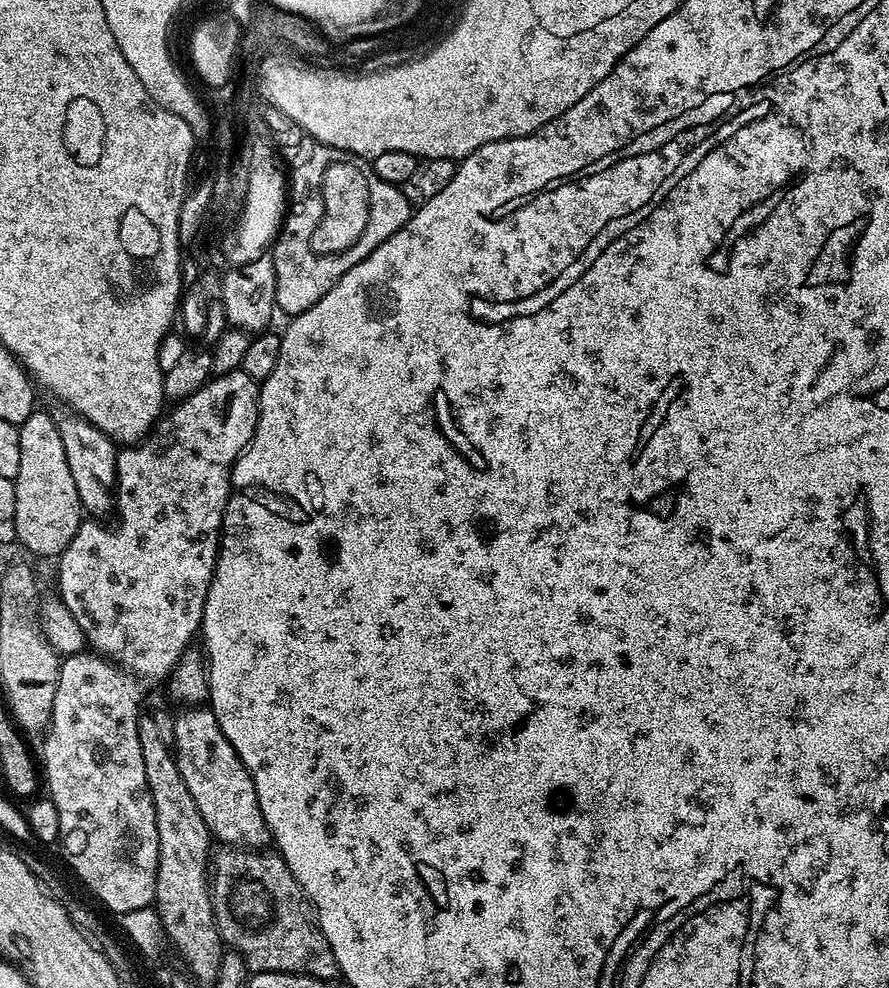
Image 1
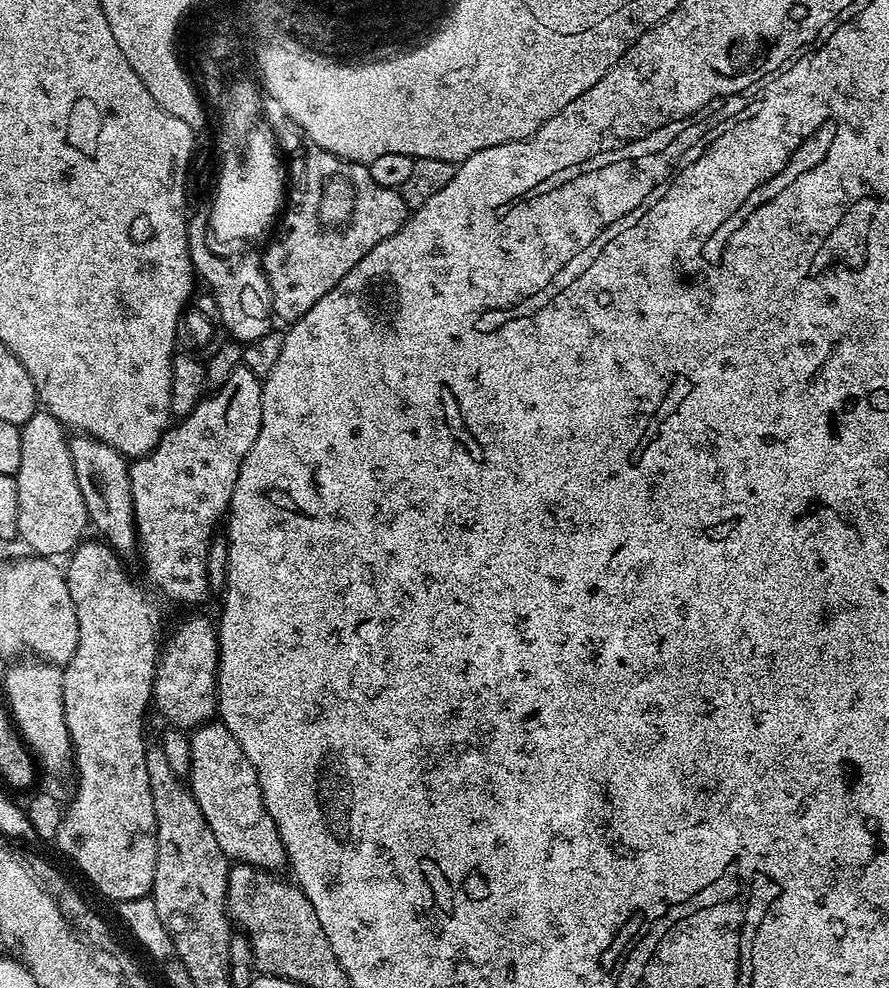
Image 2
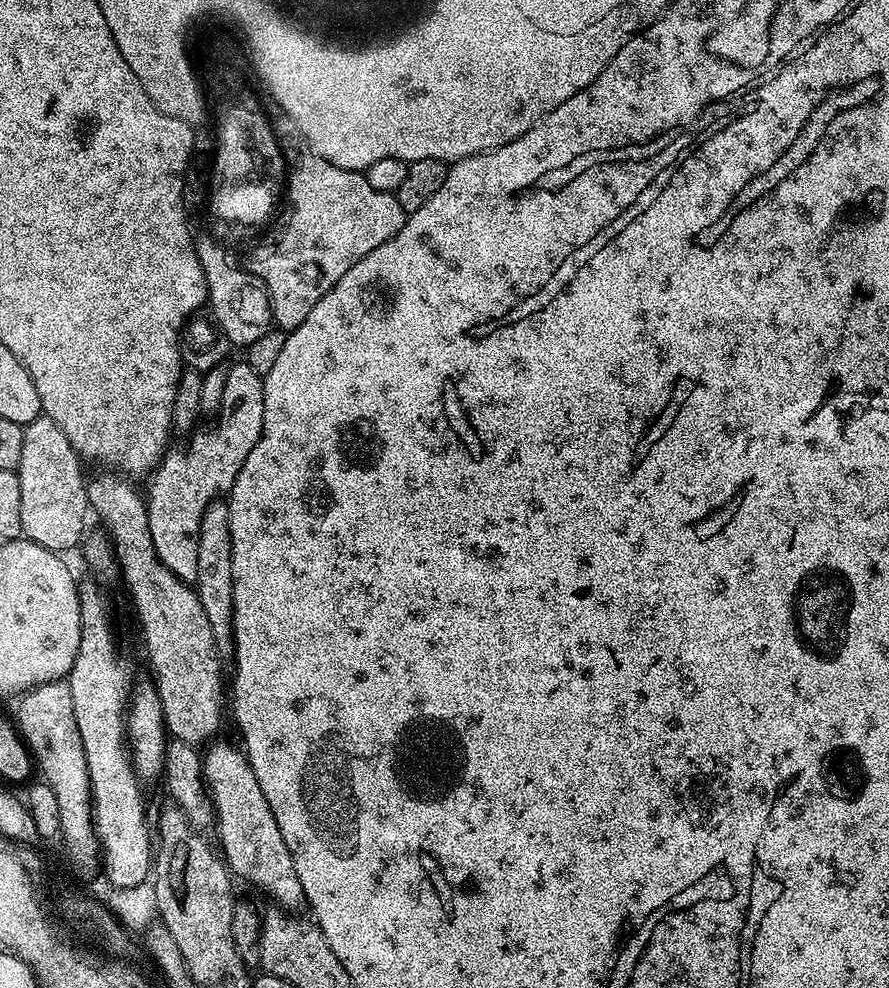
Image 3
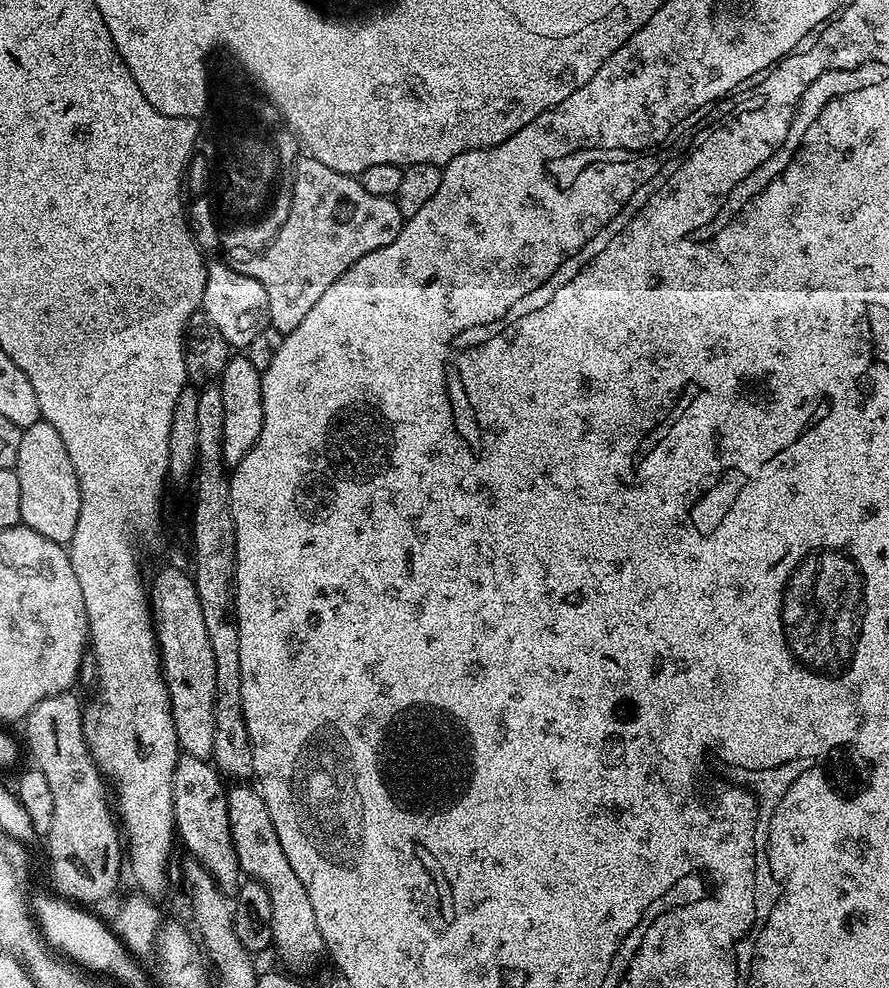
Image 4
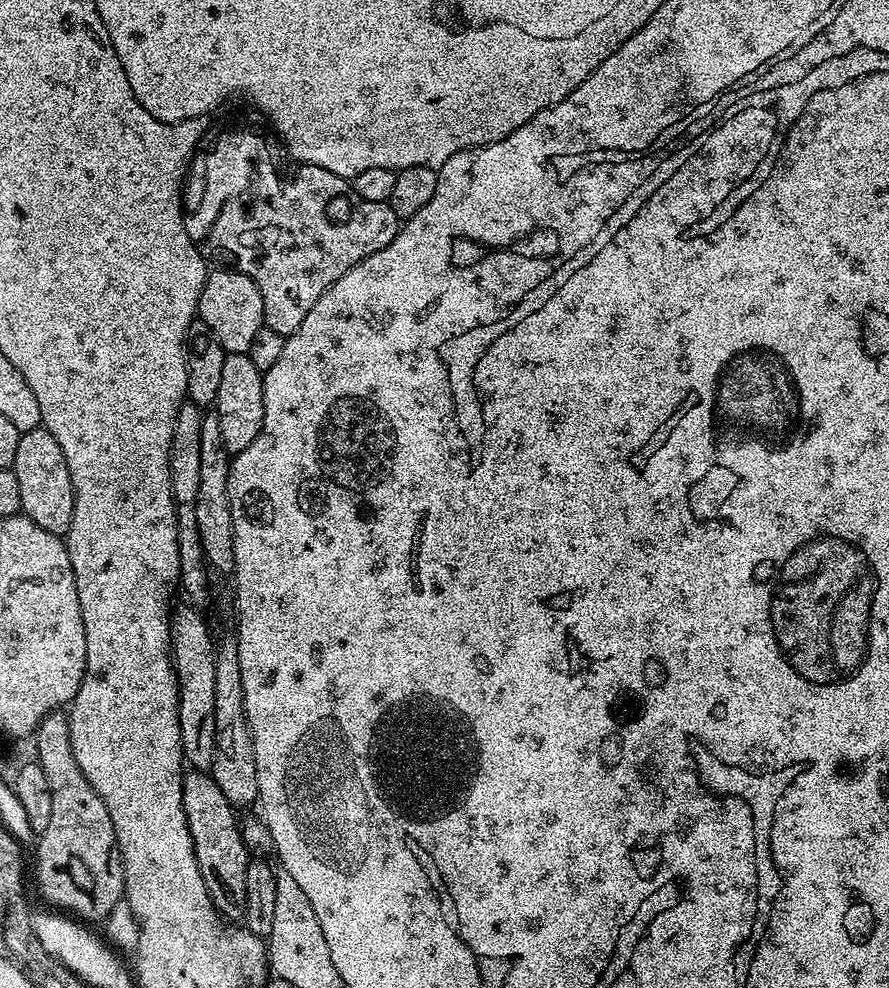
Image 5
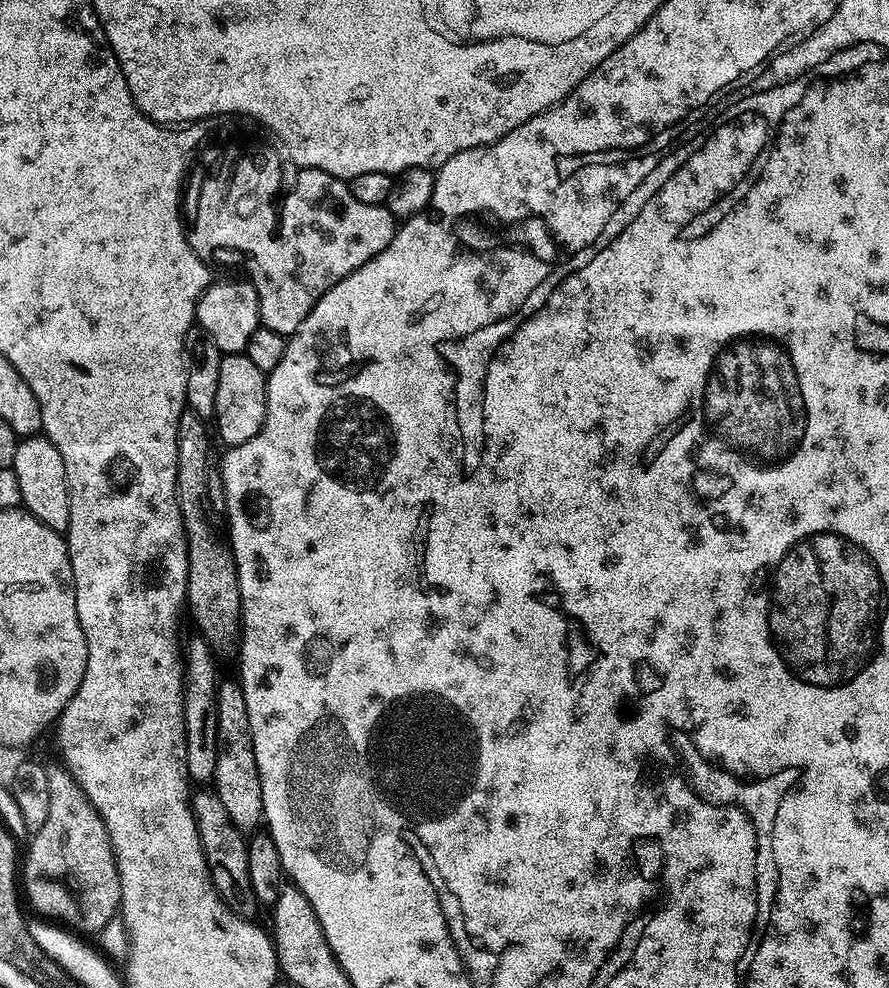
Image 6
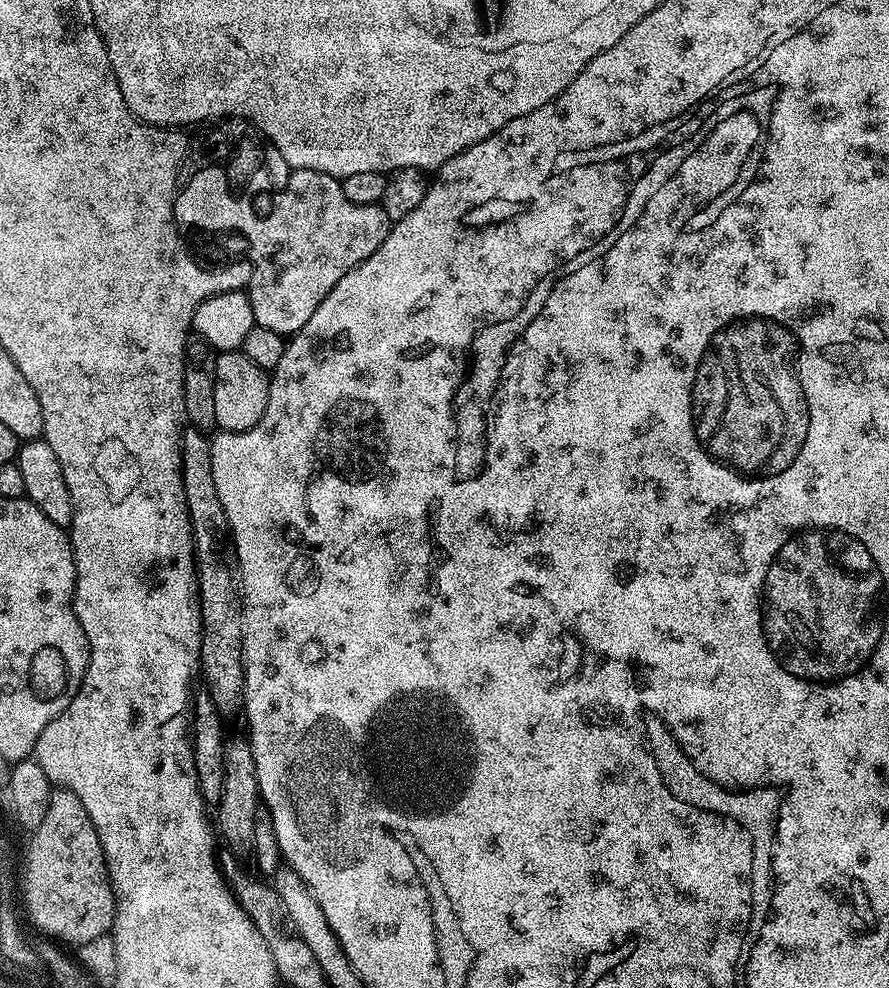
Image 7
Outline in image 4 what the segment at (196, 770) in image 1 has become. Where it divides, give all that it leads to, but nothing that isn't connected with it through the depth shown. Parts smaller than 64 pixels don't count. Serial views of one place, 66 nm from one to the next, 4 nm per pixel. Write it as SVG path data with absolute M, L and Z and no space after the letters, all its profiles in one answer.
M236 784L228 790L227 809L230 817L230 832L234 840L235 853L238 854L241 871L253 880L266 886L270 895L273 917L271 919L272 943L281 960L286 964L306 964L320 952L323 953L324 939L318 930L314 906L298 874L290 867L270 812L255 787L248 784Z

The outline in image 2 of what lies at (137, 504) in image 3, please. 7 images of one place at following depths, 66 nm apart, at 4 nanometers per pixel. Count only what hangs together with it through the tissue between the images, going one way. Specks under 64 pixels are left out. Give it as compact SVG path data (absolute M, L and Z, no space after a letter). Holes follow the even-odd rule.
M69 435L68 445L70 446L70 462L74 462L74 478L78 478L78 490L82 490L82 502L86 502L91 527L93 529L97 528L105 536L101 537L106 541L109 548L116 551L117 556L127 558L131 552L135 553L138 548L136 515L134 514L134 502L130 494L129 461L121 452L106 446L106 442L102 442L93 436ZM188 616L172 633L167 633L166 639L163 641L160 650L160 659L156 661L156 677L154 678L154 686L152 687L152 704L157 708L162 715L168 719L167 723L173 728L183 730L193 730L199 728L201 724L207 724L213 717L217 715L218 709L216 707L216 671L220 665L220 644L216 640L216 624L213 621L208 621L204 616Z

